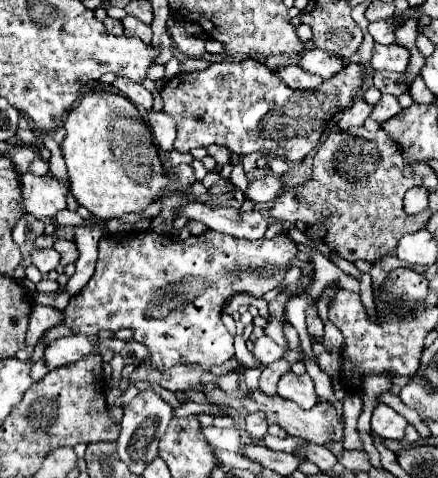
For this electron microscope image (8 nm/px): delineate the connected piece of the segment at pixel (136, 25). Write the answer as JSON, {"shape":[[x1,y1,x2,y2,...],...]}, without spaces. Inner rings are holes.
{"shape":[[125,16,121,22,123,22,125,36,135,36,135,38,141,38,145,44,151,44,151,28,147,24,137,20,135,16]]}

